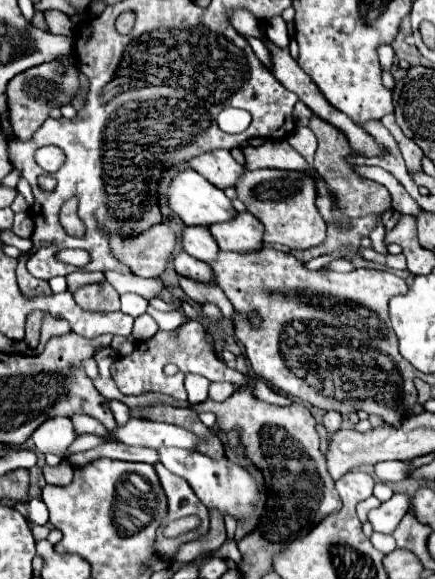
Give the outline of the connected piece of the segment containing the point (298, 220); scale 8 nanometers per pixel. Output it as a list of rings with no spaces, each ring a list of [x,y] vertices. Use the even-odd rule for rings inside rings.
[[[309,162],[309,170],[245,170],[237,184],[237,196],[247,210],[265,224],[265,242],[285,244],[291,250],[311,248],[323,242],[327,224],[317,208],[317,174]]]

